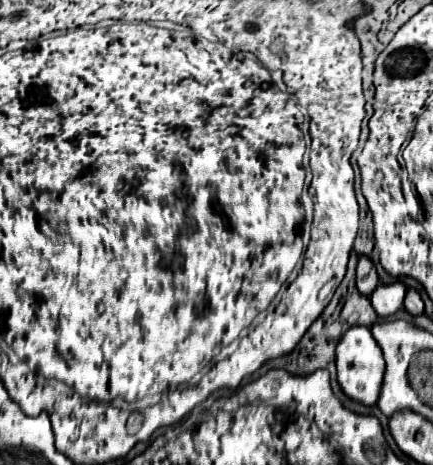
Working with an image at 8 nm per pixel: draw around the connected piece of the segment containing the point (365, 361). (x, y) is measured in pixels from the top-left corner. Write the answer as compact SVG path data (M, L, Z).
M355 327L343 333L343 337L337 341L335 365L337 381L343 393L363 405L375 405L379 397L379 383L383 381L383 353L379 353L379 345L375 345L375 339L367 327Z

